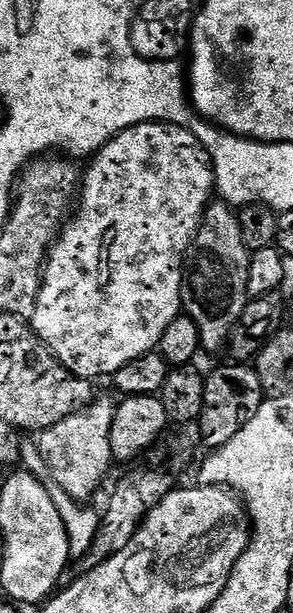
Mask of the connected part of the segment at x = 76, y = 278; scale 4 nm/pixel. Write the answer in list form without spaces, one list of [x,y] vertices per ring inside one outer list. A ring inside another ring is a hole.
[[[144,122],[138,126],[132,126],[124,130],[122,134],[114,136],[102,150],[92,155],[90,162],[93,163],[87,168],[84,167],[83,170],[79,187],[79,205],[72,217],[64,223],[61,233],[53,243],[53,249],[49,251],[49,257],[45,259],[45,268],[41,276],[41,291],[37,297],[31,325],[41,343],[65,365],[66,370],[70,370],[80,378],[97,380],[100,374],[112,376],[116,370],[123,368],[123,364],[135,360],[135,356],[154,353],[160,347],[161,337],[167,324],[171,324],[171,320],[175,320],[182,313],[181,272],[185,265],[185,254],[189,251],[190,244],[193,243],[193,237],[205,214],[205,208],[211,201],[215,183],[213,164],[209,160],[202,139],[198,135],[196,138],[191,131],[184,130],[183,127],[177,125],[168,122]]]

